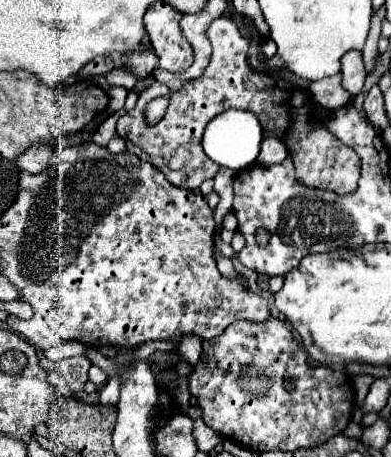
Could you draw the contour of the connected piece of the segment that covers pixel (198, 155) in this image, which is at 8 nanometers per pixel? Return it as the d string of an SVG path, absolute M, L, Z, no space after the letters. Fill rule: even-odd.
M218 17L216 23L212 23L212 29L208 29L208 39L214 49L208 69L198 79L188 81L180 91L172 93L168 111L156 127L148 127L144 123L142 111L146 103L168 93L168 87L158 81L140 91L136 107L132 111L126 111L118 119L116 129L118 135L126 139L126 149L138 155L142 161L152 163L172 185L198 189L202 181L212 179L220 169L216 163L212 163L212 159L204 155L204 149L200 145L208 119L226 109L246 109L260 119L264 137L276 137L282 141L286 139L286 149L296 165L298 181L310 187L330 189L340 195L354 191L360 177L360 157L312 119L314 109L310 97L304 91L292 89L282 77L252 71L246 63L250 41L242 35L238 25L230 17Z

